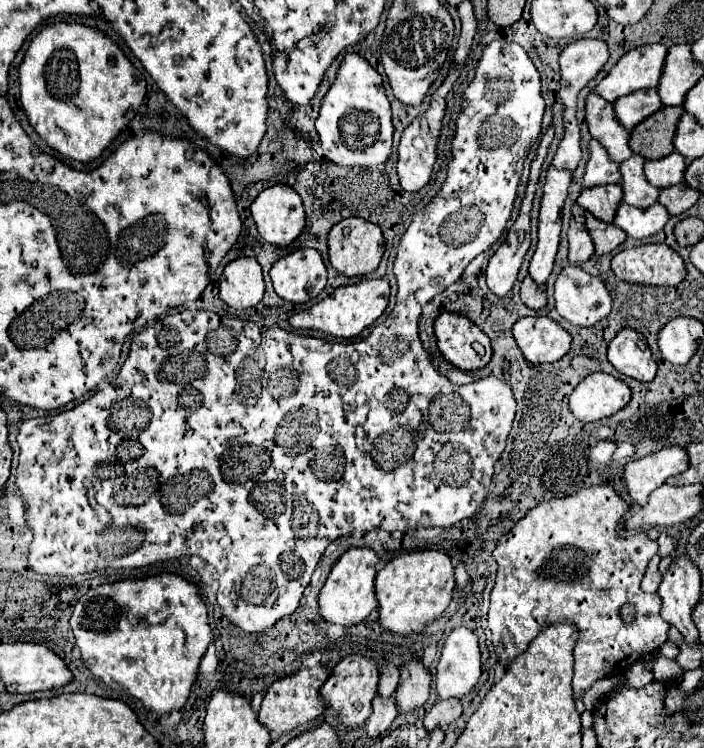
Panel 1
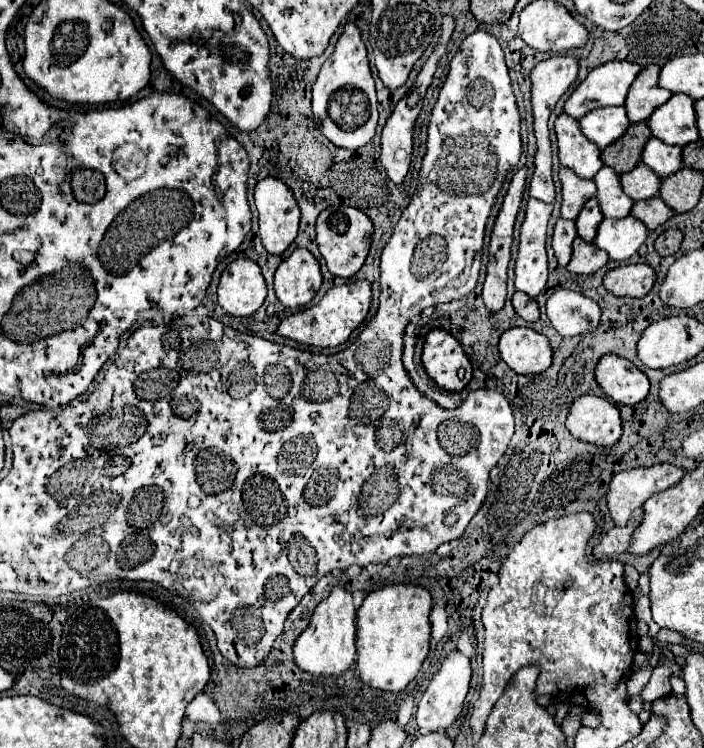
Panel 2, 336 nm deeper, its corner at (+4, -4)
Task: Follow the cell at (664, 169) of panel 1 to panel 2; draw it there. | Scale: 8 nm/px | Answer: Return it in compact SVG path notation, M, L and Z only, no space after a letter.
M638 164L634 170L622 174L622 188L632 200L648 200L660 194L660 178L648 166Z

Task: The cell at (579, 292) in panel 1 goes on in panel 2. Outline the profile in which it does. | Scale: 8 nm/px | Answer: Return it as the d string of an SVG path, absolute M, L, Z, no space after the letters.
M560 288L546 302L546 314L560 336L578 336L600 322L600 306L580 292Z

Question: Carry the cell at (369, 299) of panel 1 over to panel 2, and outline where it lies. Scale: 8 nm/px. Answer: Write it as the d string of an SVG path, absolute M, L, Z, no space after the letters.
M352 280L348 284L330 288L316 306L310 306L306 310L300 310L300 312L284 318L276 332L280 336L292 338L292 340L308 344L308 346L320 346L320 348L340 346L366 320L370 304L372 304L372 286L370 286L370 282L368 280Z

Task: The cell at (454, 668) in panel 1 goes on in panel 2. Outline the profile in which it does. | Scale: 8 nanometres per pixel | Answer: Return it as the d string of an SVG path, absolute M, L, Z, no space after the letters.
M452 650L438 674L430 680L422 700L418 702L418 710L416 710L416 724L422 732L444 732L460 714L462 714L462 708L464 708L464 700L466 700L466 694L468 694L468 684L470 684L470 678L472 678L472 668L470 668L470 658L464 656L462 652L458 650Z

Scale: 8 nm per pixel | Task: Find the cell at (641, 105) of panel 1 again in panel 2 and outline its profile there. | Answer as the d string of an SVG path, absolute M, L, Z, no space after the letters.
M624 106L596 108L580 118L580 130L584 132L584 136L588 136L588 140L598 144L600 150L604 150L610 142L616 142L628 126L630 122Z

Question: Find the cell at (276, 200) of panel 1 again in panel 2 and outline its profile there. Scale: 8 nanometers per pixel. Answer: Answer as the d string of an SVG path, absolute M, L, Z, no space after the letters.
M264 178L254 188L260 220L260 238L270 254L282 254L298 234L300 208L292 190L278 178Z

